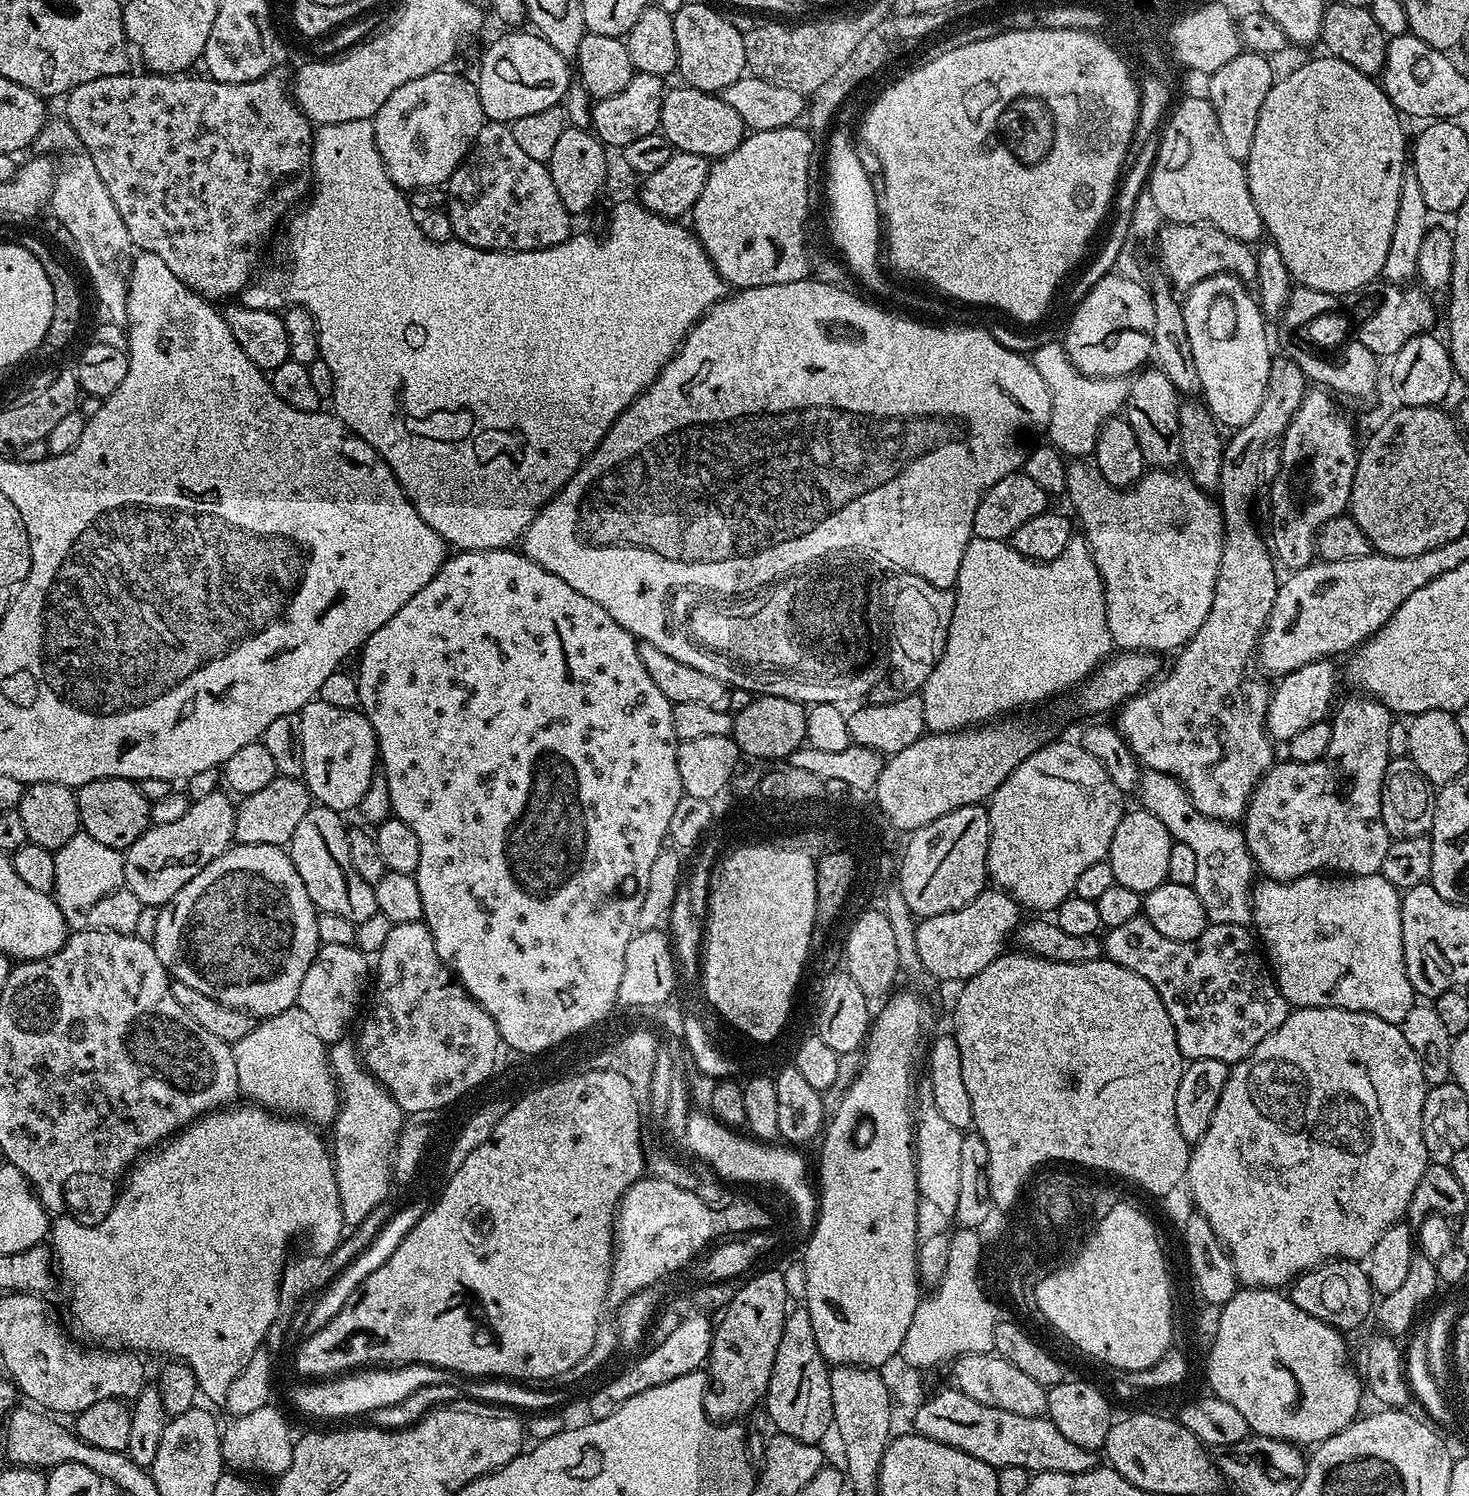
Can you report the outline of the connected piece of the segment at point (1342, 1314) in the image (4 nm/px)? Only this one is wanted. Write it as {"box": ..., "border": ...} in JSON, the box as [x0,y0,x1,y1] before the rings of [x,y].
{"box":[1290,1260,1374,1334],"border":[[[1333,1260],[1321,1268],[1303,1272],[1290,1285],[1290,1299],[1294,1306],[1306,1310],[1306,1314],[1340,1329],[1344,1334],[1362,1327],[1374,1312],[1374,1293],[1368,1275],[1359,1263],[1351,1260]]]}

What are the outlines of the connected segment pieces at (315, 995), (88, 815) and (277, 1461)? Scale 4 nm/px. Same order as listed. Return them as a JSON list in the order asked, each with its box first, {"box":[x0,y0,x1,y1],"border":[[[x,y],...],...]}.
[{"box":[297,944,370,1044],"border":[[[323,944],[316,952],[315,960],[311,963],[299,987],[299,998],[297,1007],[301,1008],[304,1016],[311,1022],[312,1029],[318,1034],[321,1041],[325,1044],[339,1043],[345,1036],[346,1028],[353,1020],[360,1002],[360,996],[364,988],[366,976],[370,974],[370,962],[367,955],[360,951],[355,945],[341,946]]]},{"box":[75,776,152,850],"border":[[[120,776],[102,778],[75,789],[80,827],[102,846],[127,850],[152,824],[152,806],[142,794],[139,783]]]},{"box":[221,1404,295,1476],"border":[[[269,1404],[266,1407],[259,1407],[258,1410],[254,1410],[253,1413],[242,1415],[240,1417],[235,1417],[230,1423],[232,1423],[228,1428],[227,1426],[223,1429],[221,1435],[221,1452],[224,1456],[224,1461],[233,1471],[245,1472],[248,1474],[256,1474],[252,1472],[262,1472],[264,1474],[274,1474],[274,1476],[283,1475],[283,1472],[289,1468],[290,1462],[293,1461],[293,1450],[295,1448],[294,1435],[292,1436],[290,1432],[290,1426],[283,1414],[283,1412],[276,1408],[274,1404]]]}]

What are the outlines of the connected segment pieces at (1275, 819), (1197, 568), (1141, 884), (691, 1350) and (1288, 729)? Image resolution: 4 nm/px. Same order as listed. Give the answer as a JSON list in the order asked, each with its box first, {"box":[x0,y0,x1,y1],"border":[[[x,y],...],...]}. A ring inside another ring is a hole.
[{"box":[1242,698,1394,880],"border":[[[1356,698],[1360,700],[1348,700],[1340,709],[1335,709],[1331,717],[1332,733],[1330,734],[1330,746],[1322,758],[1305,764],[1283,762],[1276,764],[1268,773],[1261,775],[1256,781],[1256,787],[1252,789],[1252,796],[1248,800],[1248,808],[1242,817],[1242,831],[1244,841],[1248,847],[1248,853],[1252,856],[1253,865],[1264,871],[1263,875],[1270,880],[1296,880],[1300,876],[1311,876],[1321,870],[1331,869],[1336,874],[1347,874],[1352,878],[1372,878],[1379,873],[1382,866],[1382,858],[1386,858],[1386,850],[1390,843],[1390,837],[1386,826],[1380,821],[1380,791],[1382,790],[1382,778],[1386,774],[1386,766],[1390,759],[1386,738],[1390,734],[1390,726],[1394,719],[1393,713],[1388,711],[1385,704],[1371,698]]]},{"box":[1064,458,1224,654],"border":[[[1076,458],[1067,465],[1068,473],[1066,474],[1066,486],[1064,487],[1066,493],[1066,500],[1069,500],[1072,503],[1072,508],[1076,511],[1075,519],[1078,521],[1080,519],[1080,524],[1084,529],[1082,529],[1082,535],[1085,542],[1088,544],[1089,552],[1092,555],[1094,563],[1096,563],[1098,574],[1101,576],[1104,584],[1104,596],[1105,596],[1105,613],[1108,615],[1108,630],[1112,635],[1112,643],[1117,649],[1127,650],[1130,652],[1154,652],[1157,654],[1165,654],[1173,648],[1173,650],[1179,650],[1196,635],[1198,626],[1202,626],[1202,622],[1206,622],[1206,614],[1210,614],[1210,606],[1214,602],[1214,586],[1216,585],[1216,579],[1218,578],[1218,570],[1220,569],[1220,563],[1222,562],[1222,546],[1224,545],[1224,515],[1220,513],[1220,505],[1215,499],[1212,500],[1205,489],[1200,488],[1194,481],[1191,476],[1185,474],[1180,470],[1148,470],[1145,471],[1144,475],[1136,481],[1134,486],[1129,486],[1127,488],[1116,488],[1110,482],[1106,482],[1106,478],[1102,478],[1102,474],[1096,469],[1095,463],[1085,462],[1083,459]]]},{"box":[1107,810,1174,894],"border":[[[1145,810],[1137,811],[1125,811],[1124,817],[1118,822],[1118,830],[1114,830],[1114,838],[1110,838],[1107,861],[1114,870],[1117,884],[1146,894],[1167,881],[1170,846],[1174,841],[1166,826],[1158,822],[1154,814]]]},{"box":[588,1315,714,1420],"border":[[[685,1315],[681,1324],[669,1335],[667,1339],[658,1345],[651,1345],[649,1352],[637,1362],[633,1368],[617,1374],[613,1380],[608,1380],[588,1400],[588,1416],[594,1420],[601,1420],[622,1402],[634,1398],[634,1394],[642,1394],[642,1390],[650,1390],[654,1386],[662,1386],[662,1382],[674,1382],[674,1378],[682,1378],[682,1374],[701,1371],[712,1350],[712,1333],[714,1331],[713,1321],[708,1321],[704,1316]]]},{"box":[1264,659,1338,742],"border":[[[1331,659],[1310,662],[1275,681],[1276,688],[1274,684],[1268,697],[1268,713],[1264,719],[1267,735],[1271,739],[1273,736],[1280,742],[1287,742],[1294,738],[1294,734],[1298,734],[1298,730],[1306,730],[1306,726],[1314,726],[1314,722],[1329,715],[1333,707],[1332,695],[1336,692],[1336,676],[1338,680],[1338,668],[1332,663]]]}]

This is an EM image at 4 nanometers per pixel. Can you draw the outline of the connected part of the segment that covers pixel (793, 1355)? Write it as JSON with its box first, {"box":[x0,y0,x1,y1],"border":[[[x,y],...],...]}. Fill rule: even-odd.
{"box":[766,1306,833,1445],"border":[[[799,1306],[784,1318],[784,1333],[778,1342],[774,1370],[770,1374],[766,1405],[768,1416],[781,1436],[798,1438],[798,1442],[819,1445],[827,1432],[833,1431],[832,1399],[830,1398],[830,1365],[818,1350],[814,1326],[810,1326],[807,1307]]]}

